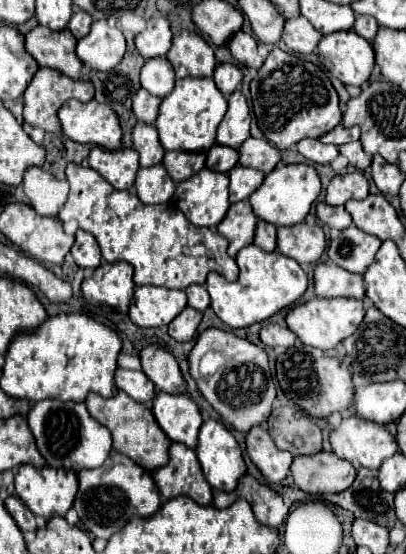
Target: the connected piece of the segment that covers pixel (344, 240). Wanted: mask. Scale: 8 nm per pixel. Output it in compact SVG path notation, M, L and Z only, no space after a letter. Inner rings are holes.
M349 226L343 232L339 232L337 238L335 236L331 238L327 254L333 264L349 272L363 274L373 262L379 246L381 246L379 238L365 234L357 226Z

